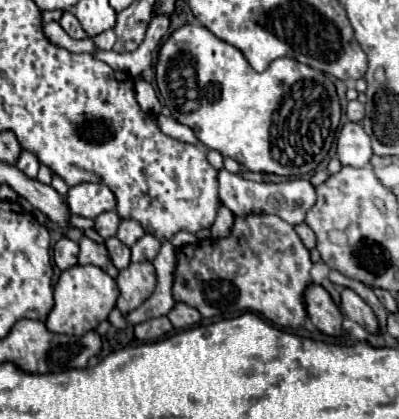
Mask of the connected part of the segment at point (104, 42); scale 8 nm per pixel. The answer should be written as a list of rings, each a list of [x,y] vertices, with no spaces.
[[[108,29],[108,31],[98,33],[96,37],[92,37],[92,41],[94,41],[94,45],[96,45],[98,49],[110,51],[110,49],[112,49],[112,45],[114,45],[114,41],[116,41],[116,35],[114,35],[114,31],[112,31],[112,29]]]

